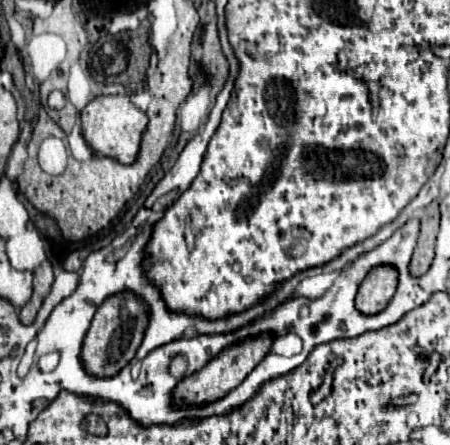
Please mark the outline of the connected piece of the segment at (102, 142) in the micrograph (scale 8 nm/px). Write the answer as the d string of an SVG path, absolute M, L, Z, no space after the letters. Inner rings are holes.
M97 96L81 112L83 138L91 146L91 150L95 154L113 158L121 164L133 164L137 160L147 124L149 124L147 114L139 110L129 100L129 96Z

